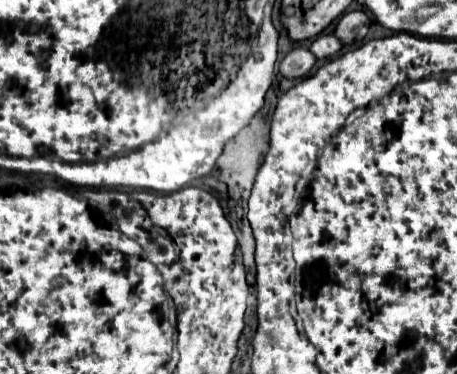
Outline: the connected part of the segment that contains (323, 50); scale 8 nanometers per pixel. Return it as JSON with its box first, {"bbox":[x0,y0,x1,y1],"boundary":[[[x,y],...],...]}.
{"bbox":[312,34,342,58],"boundary":[[[320,34],[312,42],[312,52],[316,58],[328,58],[342,48],[342,42],[334,34]]]}

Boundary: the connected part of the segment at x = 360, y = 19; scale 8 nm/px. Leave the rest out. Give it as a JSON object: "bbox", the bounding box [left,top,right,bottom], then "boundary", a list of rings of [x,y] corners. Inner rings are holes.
{"bbox":[334,10,368,44],"boundary":[[[362,10],[348,12],[338,20],[334,32],[336,32],[336,36],[340,36],[340,40],[344,44],[352,44],[354,40],[362,40],[368,32],[368,16]]]}

